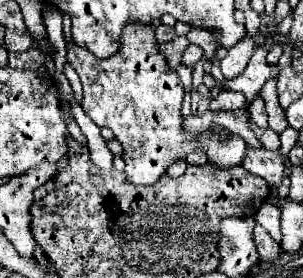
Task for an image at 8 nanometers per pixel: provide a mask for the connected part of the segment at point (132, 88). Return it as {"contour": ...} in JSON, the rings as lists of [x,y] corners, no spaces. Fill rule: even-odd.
{"contour":[[[127,24],[127,28],[123,28],[117,54],[105,60],[95,58],[91,52],[87,52],[87,48],[71,42],[71,66],[81,72],[85,114],[95,120],[97,126],[101,126],[101,135],[106,141],[114,139],[115,134],[115,138],[121,142],[125,176],[131,184],[151,186],[163,174],[167,174],[167,168],[131,168],[131,160],[177,162],[189,152],[203,150],[213,168],[233,168],[243,164],[249,146],[239,134],[191,134],[183,128],[181,104],[185,88],[179,80],[179,74],[169,68],[165,56],[161,54],[155,28],[151,24]]]}

